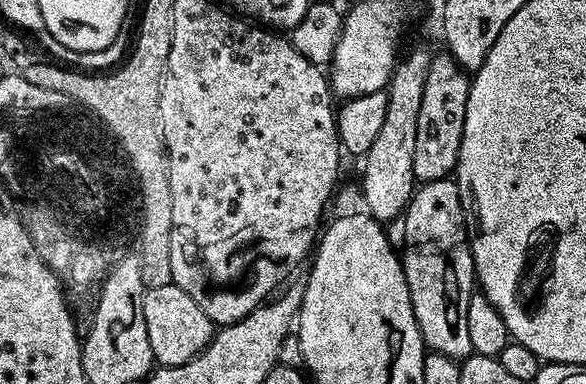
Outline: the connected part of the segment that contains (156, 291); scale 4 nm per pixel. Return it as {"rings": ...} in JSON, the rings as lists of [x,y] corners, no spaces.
{"rings":[[[176,283],[146,288],[143,293],[145,329],[149,333],[149,345],[153,349],[155,363],[161,367],[185,365],[210,345],[213,338],[211,318],[203,312],[201,305],[185,293]]]}

